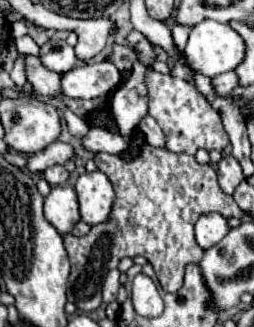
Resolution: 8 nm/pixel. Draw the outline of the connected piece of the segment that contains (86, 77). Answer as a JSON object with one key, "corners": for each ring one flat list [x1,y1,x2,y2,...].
{"corners":[[104,60,96,64,82,64,62,74,60,88,62,96,68,98,104,98,120,84,120,80,122,76,118,68]]}

